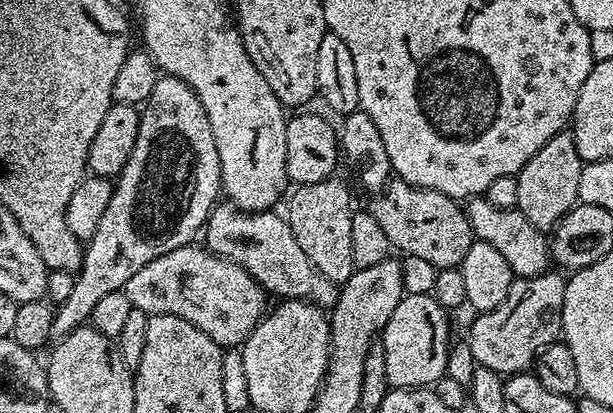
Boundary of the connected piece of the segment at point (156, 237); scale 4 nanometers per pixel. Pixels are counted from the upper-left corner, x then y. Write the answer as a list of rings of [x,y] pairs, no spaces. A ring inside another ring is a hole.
[[[159,75],[156,86],[152,86],[152,94],[149,101],[141,109],[141,113],[140,134],[136,134],[136,146],[132,146],[132,154],[128,158],[124,170],[116,178],[114,193],[108,202],[108,210],[104,210],[104,215],[100,218],[100,226],[96,226],[96,234],[92,234],[92,238],[85,245],[82,254],[82,266],[75,275],[72,295],[63,304],[57,305],[54,321],[52,322],[52,337],[54,338],[64,337],[72,330],[83,327],[89,321],[92,309],[96,307],[96,302],[100,302],[100,298],[105,298],[108,294],[123,291],[128,278],[132,278],[132,274],[137,274],[143,266],[148,266],[148,262],[152,262],[155,258],[160,258],[164,254],[168,254],[168,250],[176,250],[180,246],[191,243],[197,237],[194,235],[197,232],[199,235],[205,229],[206,222],[210,218],[210,213],[214,211],[216,205],[219,203],[220,193],[222,192],[220,154],[216,150],[216,138],[212,138],[212,122],[208,122],[208,114],[204,114],[204,106],[200,102],[198,95],[192,90],[192,86],[185,84],[180,78],[176,78],[175,76]]]

